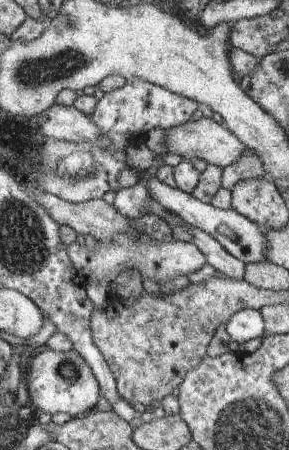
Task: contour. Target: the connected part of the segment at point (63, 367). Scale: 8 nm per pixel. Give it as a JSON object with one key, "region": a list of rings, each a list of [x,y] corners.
{"region":[[[74,349],[68,352],[45,350],[29,361],[26,374],[29,404],[43,413],[64,412],[71,417],[85,415],[95,409],[101,398],[100,385],[90,365]]]}

